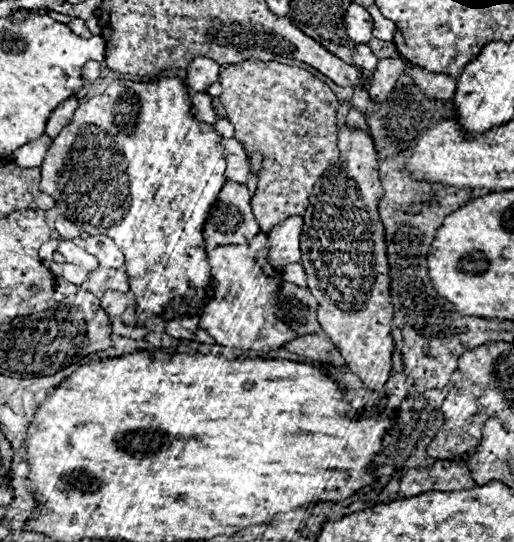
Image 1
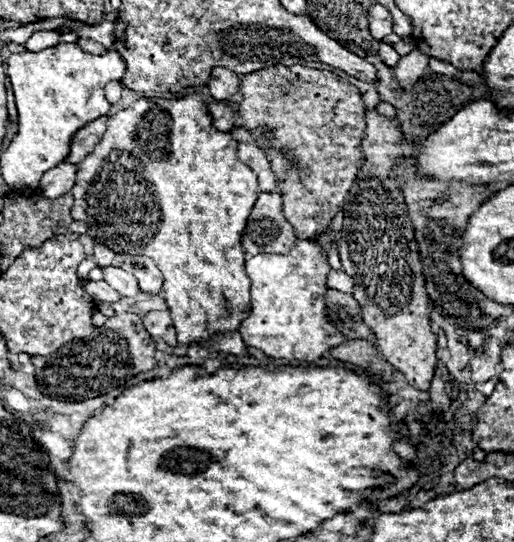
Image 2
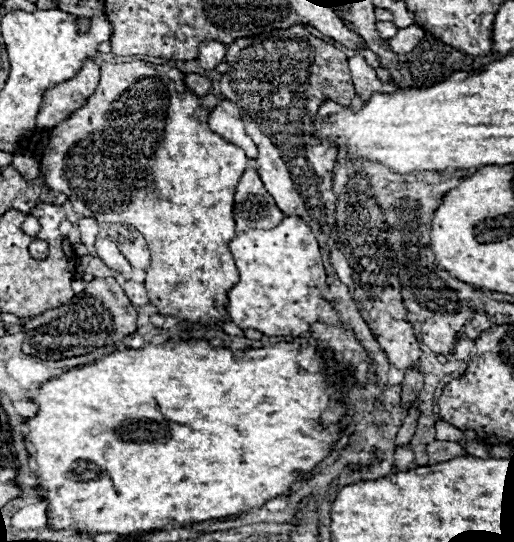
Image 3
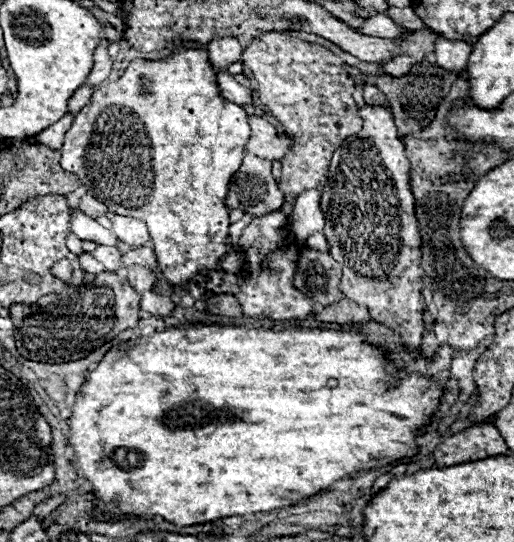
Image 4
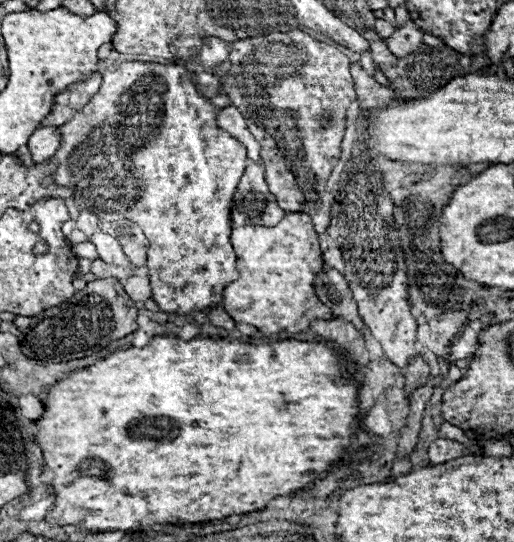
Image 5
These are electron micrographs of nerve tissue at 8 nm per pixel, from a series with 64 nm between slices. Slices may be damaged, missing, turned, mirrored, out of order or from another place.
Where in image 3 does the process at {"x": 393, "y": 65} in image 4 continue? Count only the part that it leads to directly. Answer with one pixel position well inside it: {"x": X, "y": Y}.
{"x": 407, "y": 39}

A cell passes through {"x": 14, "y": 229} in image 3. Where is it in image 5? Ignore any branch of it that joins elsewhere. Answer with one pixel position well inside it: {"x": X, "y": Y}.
{"x": 24, "y": 283}

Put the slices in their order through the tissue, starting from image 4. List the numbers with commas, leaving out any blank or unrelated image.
4, 1, 2, 5, 3

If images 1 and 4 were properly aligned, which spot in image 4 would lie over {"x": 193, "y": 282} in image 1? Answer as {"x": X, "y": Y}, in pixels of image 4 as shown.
{"x": 219, "y": 259}

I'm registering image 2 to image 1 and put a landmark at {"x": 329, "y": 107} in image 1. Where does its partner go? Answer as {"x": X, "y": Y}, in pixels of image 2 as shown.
{"x": 356, "y": 107}

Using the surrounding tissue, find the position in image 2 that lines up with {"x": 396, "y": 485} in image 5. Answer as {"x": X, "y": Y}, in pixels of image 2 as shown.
{"x": 421, "y": 510}

